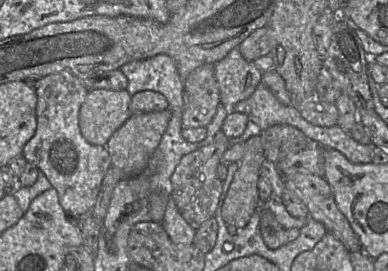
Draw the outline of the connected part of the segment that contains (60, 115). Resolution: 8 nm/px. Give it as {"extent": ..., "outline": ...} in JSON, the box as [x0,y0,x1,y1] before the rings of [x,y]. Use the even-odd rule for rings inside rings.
{"extent":[22,72,112,219],"outline":[[[59,72],[39,78],[32,84],[37,95],[37,127],[34,136],[24,145],[22,156],[46,176],[52,188],[57,191],[63,210],[72,219],[77,219],[93,209],[103,178],[112,165],[111,157],[106,146],[90,144],[81,134],[79,112],[89,92],[82,80],[71,72]]]}

